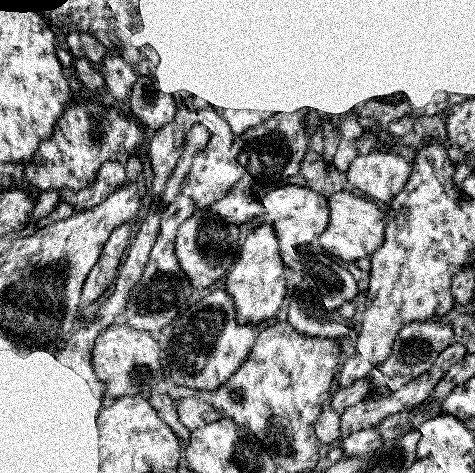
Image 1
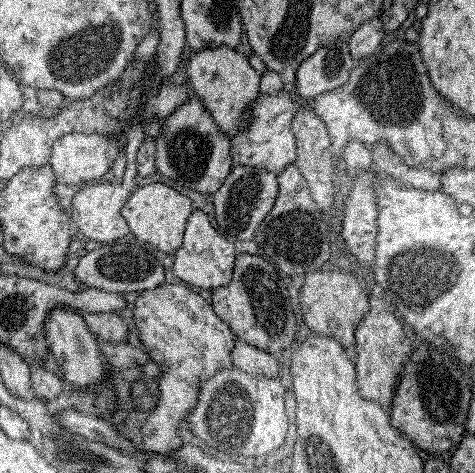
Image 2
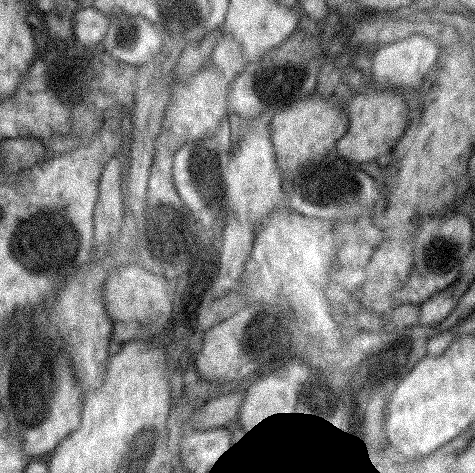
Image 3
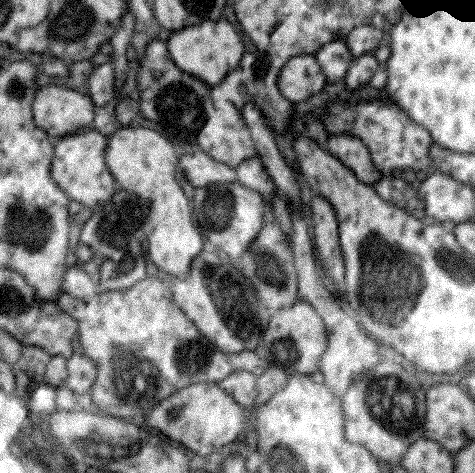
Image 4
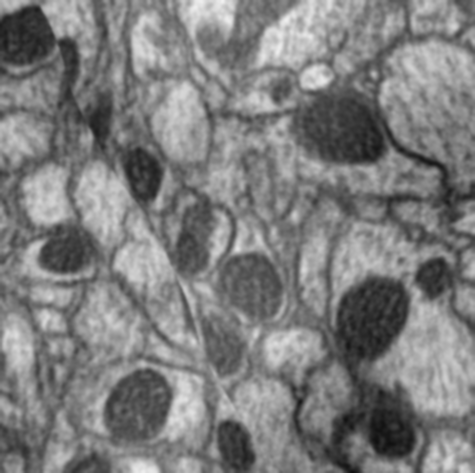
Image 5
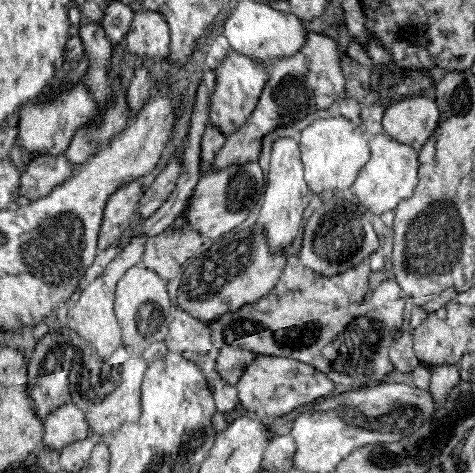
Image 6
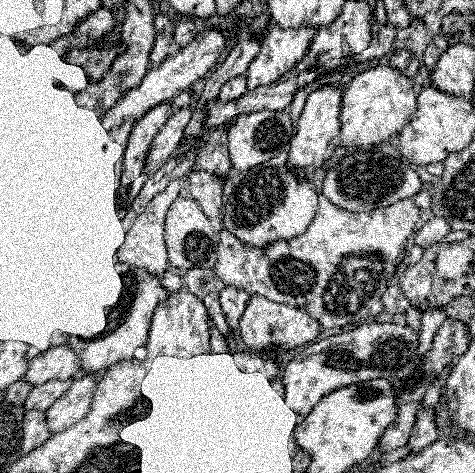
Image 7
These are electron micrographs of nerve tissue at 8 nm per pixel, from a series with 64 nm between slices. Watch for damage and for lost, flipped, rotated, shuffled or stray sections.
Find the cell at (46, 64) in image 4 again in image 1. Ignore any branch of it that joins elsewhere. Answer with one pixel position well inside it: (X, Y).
(403, 127)

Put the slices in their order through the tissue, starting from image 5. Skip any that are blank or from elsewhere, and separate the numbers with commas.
5, 2, 3, 1, 4, 6, 7

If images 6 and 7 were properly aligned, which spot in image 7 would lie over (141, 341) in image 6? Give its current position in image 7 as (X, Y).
(191, 266)

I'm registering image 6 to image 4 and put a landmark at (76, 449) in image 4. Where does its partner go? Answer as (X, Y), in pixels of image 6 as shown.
(411, 423)

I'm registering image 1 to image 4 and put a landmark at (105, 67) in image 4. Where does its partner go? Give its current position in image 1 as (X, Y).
(346, 121)

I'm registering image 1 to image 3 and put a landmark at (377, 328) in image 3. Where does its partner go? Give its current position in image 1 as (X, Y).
(363, 448)

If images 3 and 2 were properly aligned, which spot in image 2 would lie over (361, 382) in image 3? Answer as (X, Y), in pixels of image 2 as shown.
(120, 472)

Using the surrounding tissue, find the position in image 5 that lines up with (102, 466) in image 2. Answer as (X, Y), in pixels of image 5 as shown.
(25, 456)

